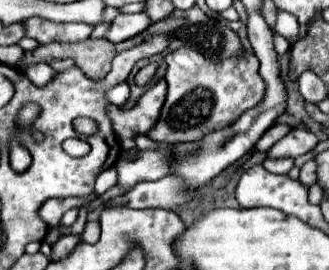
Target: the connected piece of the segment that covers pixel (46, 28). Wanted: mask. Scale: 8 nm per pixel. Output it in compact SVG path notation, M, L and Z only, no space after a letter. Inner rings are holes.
M29 18L23 24L27 30L27 36L35 38L39 44L87 40L93 32L93 26L89 24L57 24L57 22L49 22L41 18Z

